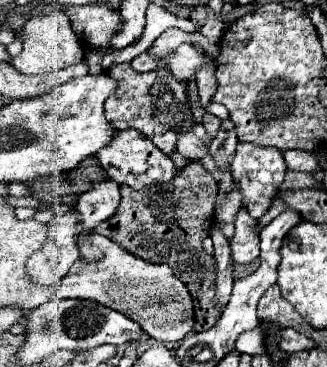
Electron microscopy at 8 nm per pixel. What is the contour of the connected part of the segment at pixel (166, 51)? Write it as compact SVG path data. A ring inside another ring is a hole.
M168 28L168 30L164 30L164 32L154 40L154 44L148 48L148 54L150 54L152 58L162 60L162 58L170 56L170 54L176 50L176 46L180 46L180 44L184 44L184 42L198 44L198 42L192 40L192 34L186 34L186 32L182 32L180 28Z

